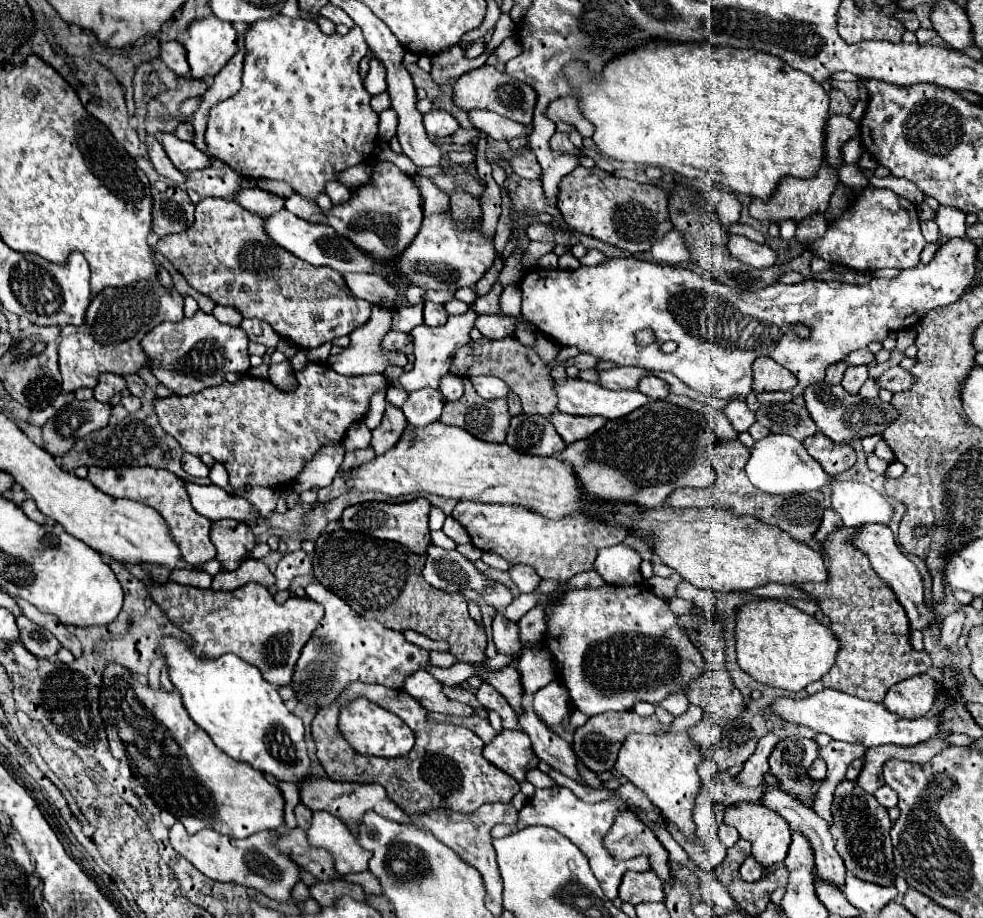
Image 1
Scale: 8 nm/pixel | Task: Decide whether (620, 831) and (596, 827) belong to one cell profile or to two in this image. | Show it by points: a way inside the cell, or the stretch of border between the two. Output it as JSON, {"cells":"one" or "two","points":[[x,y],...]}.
{"cells":"two","points":[[630,811],[620,813],[620,816],[617,816],[611,829],[604,837],[604,847],[607,849],[607,852],[611,853],[612,857],[617,859]]}

